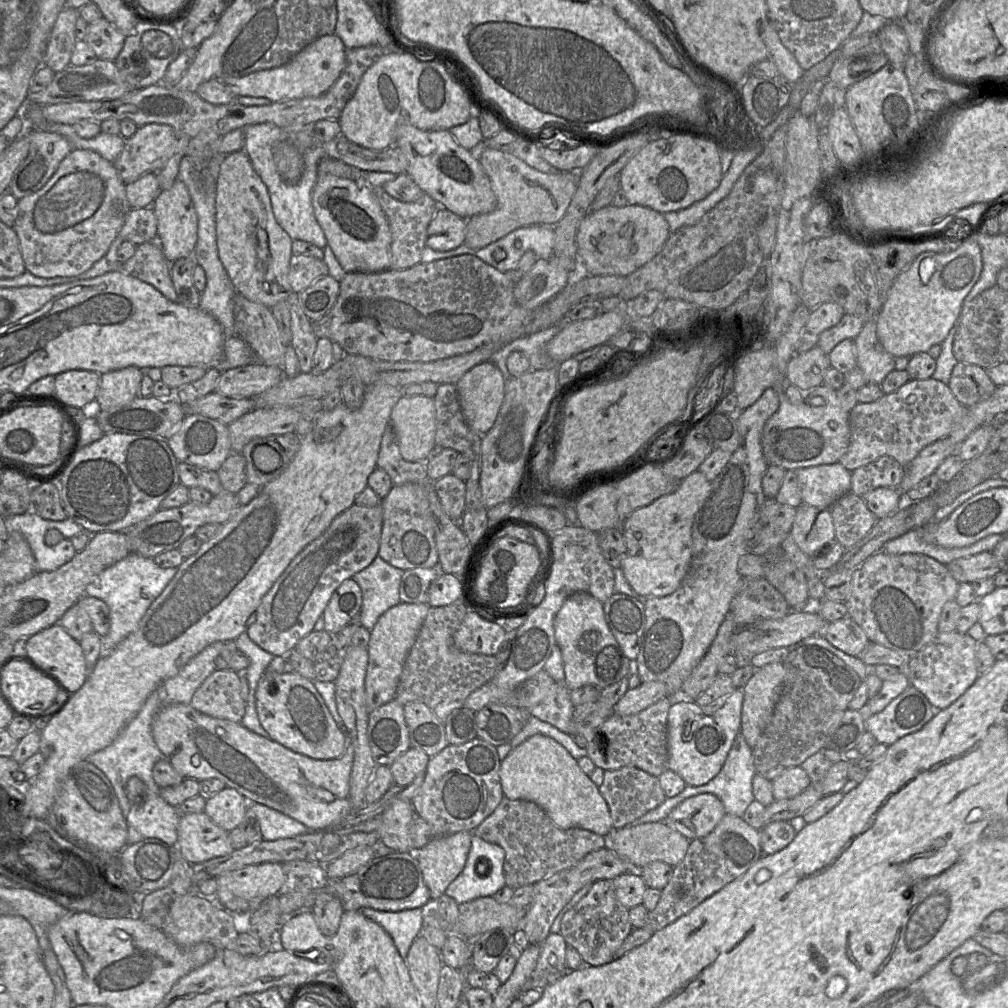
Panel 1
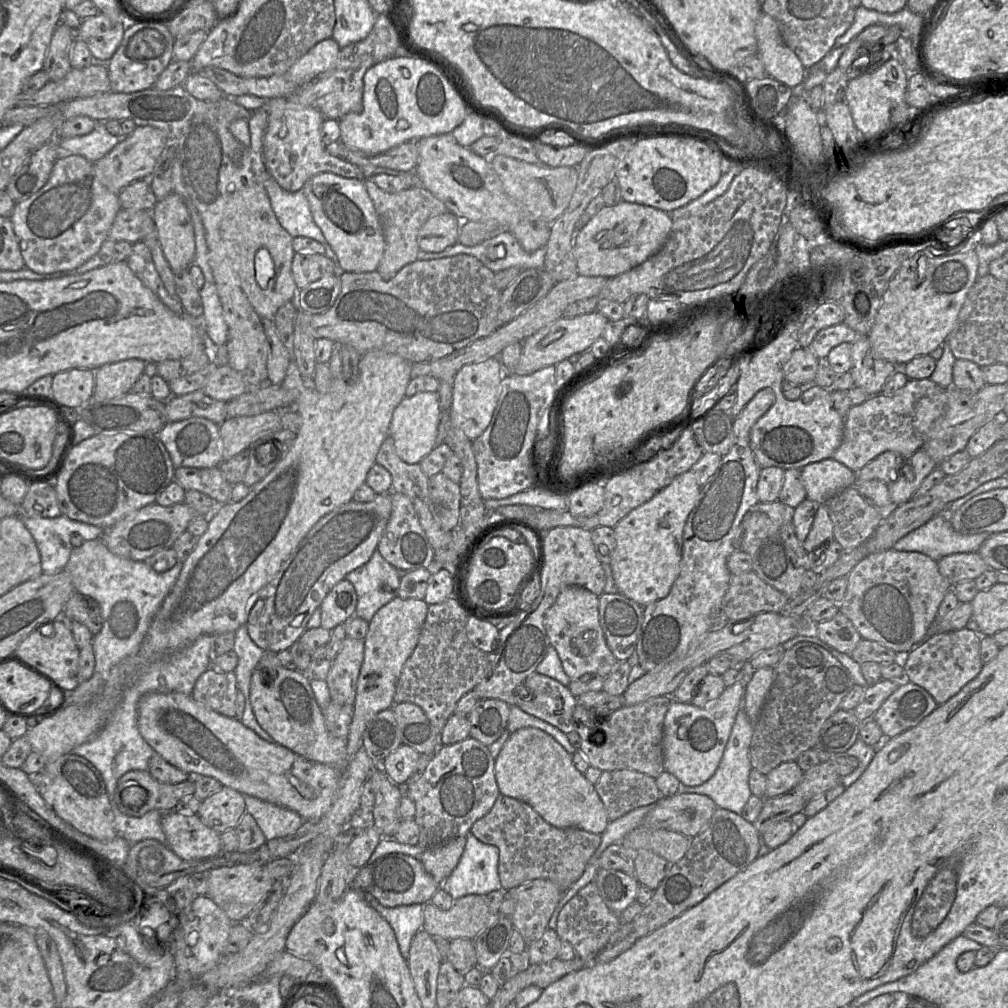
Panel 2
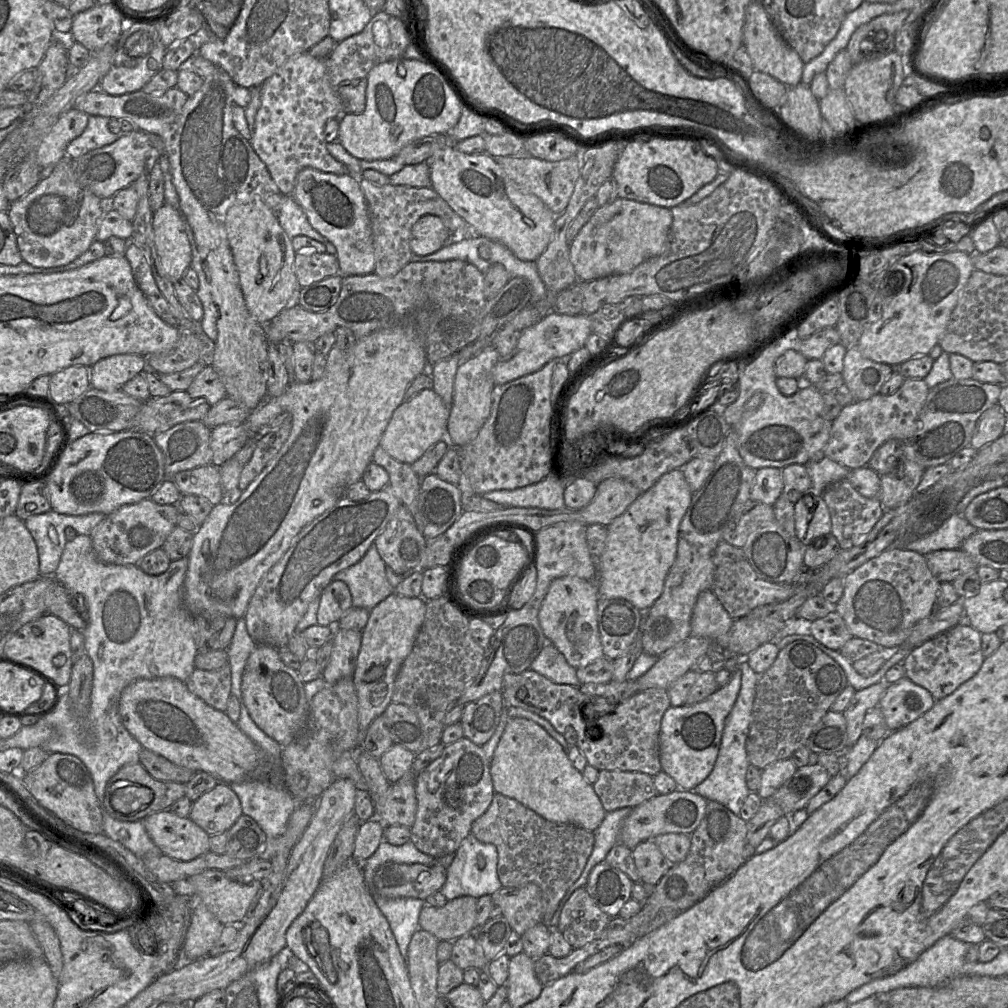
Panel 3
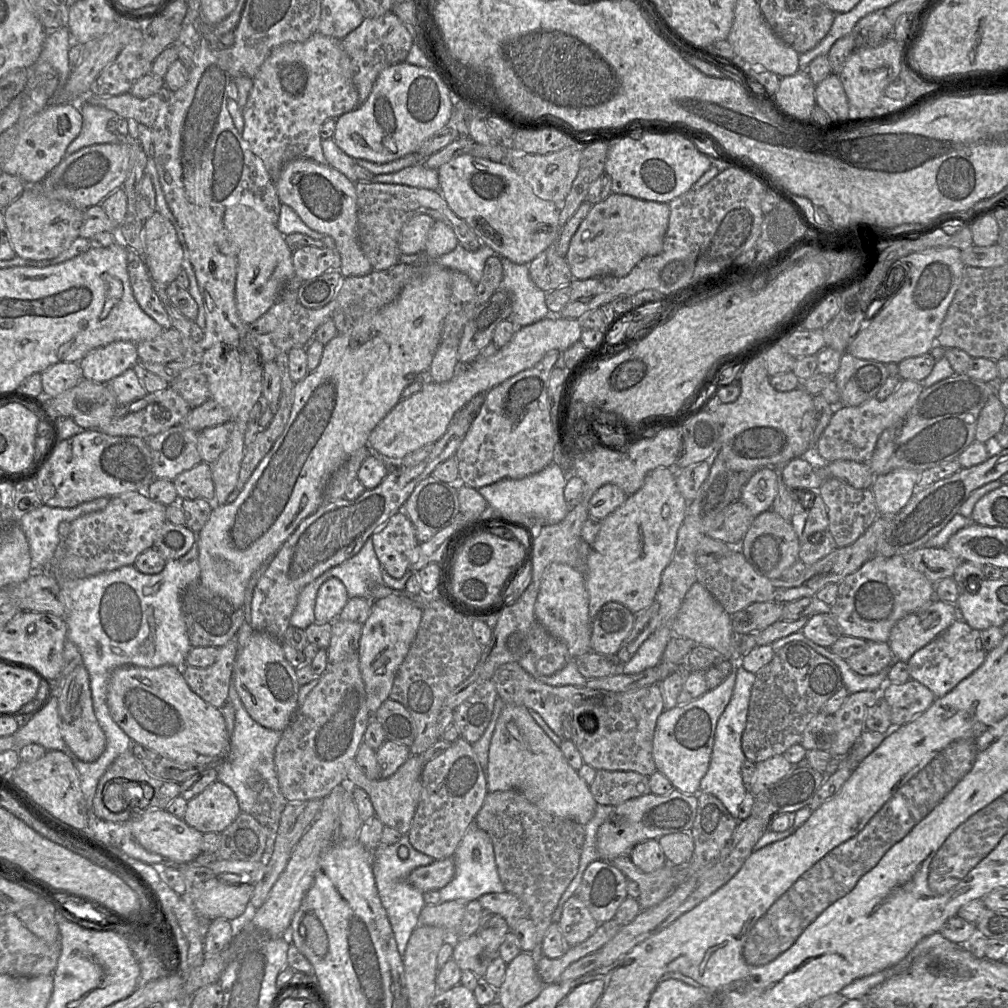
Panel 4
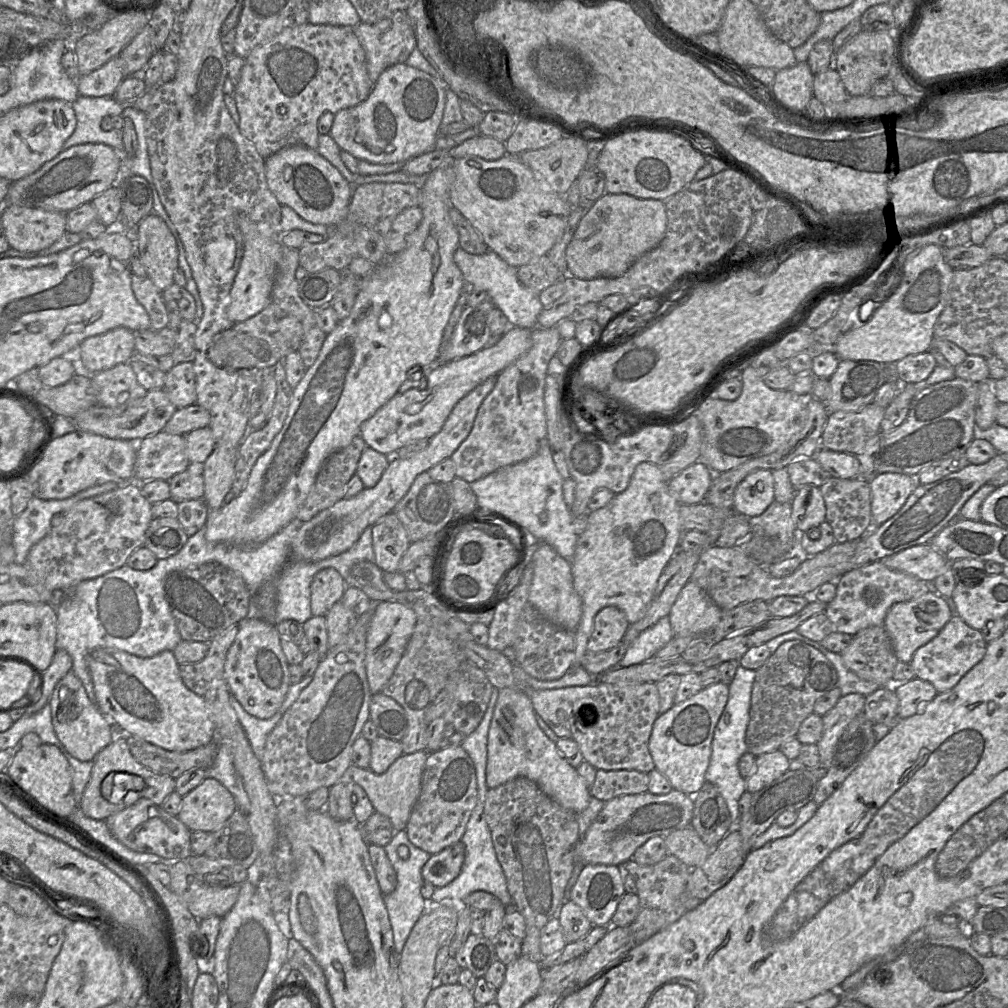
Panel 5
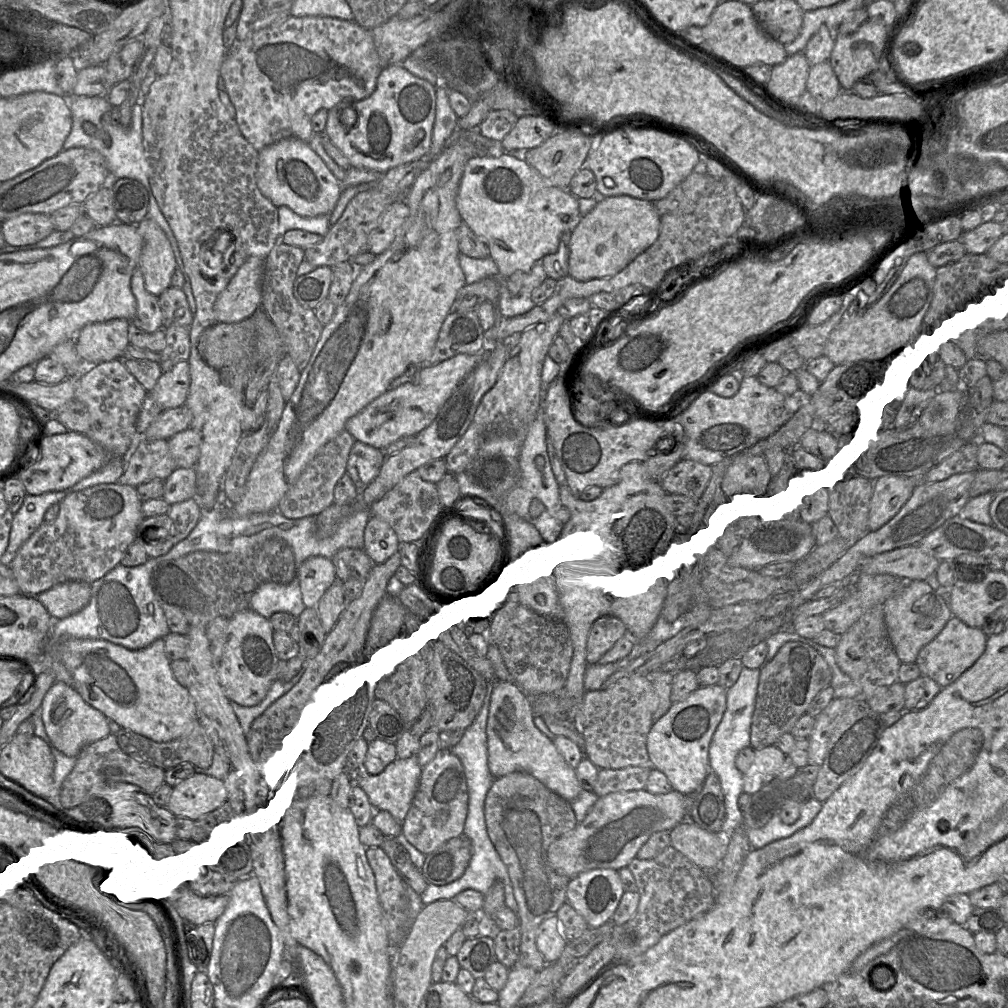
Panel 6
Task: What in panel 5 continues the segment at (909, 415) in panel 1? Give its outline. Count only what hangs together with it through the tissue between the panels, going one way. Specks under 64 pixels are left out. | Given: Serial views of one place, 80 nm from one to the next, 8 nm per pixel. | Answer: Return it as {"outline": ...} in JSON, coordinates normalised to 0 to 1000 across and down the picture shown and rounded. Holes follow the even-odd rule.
{"outline":[[[862,400],[850,409],[822,410],[817,423],[813,445],[855,450],[862,436],[873,429],[877,404]]]}

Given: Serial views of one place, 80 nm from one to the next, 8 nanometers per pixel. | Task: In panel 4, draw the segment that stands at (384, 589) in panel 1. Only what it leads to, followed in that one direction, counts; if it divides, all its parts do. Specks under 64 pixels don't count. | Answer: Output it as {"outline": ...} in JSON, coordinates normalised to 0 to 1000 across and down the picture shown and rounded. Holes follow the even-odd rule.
{"outline":[[[368,533],[352,552],[321,567],[320,578],[326,573],[335,573],[342,580],[346,593],[369,595],[369,582],[382,579],[379,566]]]}

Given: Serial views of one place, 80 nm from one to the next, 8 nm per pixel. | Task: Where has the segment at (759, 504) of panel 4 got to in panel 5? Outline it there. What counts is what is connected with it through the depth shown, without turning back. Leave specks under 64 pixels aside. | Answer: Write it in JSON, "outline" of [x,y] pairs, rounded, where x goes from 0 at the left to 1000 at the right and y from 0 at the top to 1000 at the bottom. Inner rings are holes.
{"outline":[[[762,465],[742,470],[730,483],[727,506],[746,514],[756,510],[768,497],[768,474]]]}

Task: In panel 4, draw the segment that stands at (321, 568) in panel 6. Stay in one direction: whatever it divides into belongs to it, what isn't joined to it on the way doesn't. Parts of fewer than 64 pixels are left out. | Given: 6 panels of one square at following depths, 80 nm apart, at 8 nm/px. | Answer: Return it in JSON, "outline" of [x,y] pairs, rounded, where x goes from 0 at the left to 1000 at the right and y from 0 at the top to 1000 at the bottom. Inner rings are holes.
{"outline":[[[329,572],[323,575],[315,584],[312,610],[313,618],[329,618],[338,609],[344,596],[345,587],[338,575]]]}

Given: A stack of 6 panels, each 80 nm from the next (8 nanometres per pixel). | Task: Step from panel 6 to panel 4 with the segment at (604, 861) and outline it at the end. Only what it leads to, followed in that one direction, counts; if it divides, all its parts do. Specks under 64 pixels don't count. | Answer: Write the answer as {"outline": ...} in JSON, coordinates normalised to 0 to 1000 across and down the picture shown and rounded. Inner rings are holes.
{"outline":[[[671,783],[663,789],[645,787],[611,800],[592,824],[591,842],[594,853],[605,855],[612,850],[622,850],[638,834],[654,832],[667,826],[684,825],[690,811],[691,800],[691,789],[683,789]]]}

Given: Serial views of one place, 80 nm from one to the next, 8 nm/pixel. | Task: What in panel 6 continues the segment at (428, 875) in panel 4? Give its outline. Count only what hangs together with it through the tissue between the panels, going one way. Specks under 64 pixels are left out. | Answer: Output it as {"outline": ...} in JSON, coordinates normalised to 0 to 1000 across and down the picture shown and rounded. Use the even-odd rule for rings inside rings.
{"outline":[[[457,827],[423,848],[418,865],[426,877],[442,878],[460,867],[467,850],[467,834]]]}

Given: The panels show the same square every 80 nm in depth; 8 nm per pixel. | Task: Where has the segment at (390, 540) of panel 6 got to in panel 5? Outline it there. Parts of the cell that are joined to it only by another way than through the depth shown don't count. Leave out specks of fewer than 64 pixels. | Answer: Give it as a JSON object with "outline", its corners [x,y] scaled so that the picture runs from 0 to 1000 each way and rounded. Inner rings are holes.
{"outline":[[[389,508],[369,522],[372,559],[380,567],[394,567],[408,537],[399,518]]]}

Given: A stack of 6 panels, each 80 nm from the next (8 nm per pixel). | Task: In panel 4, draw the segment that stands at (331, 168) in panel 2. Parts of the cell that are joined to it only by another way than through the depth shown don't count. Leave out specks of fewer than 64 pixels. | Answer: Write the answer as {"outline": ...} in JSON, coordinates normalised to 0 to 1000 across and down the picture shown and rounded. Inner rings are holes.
{"outline":[[[313,32],[303,41],[274,46],[263,59],[251,76],[250,88],[240,107],[242,128],[239,135],[249,150],[260,159],[273,184],[283,165],[293,158],[303,157],[325,164],[319,149],[318,125],[323,119],[334,118],[356,104],[347,58],[340,50],[338,40]]]}

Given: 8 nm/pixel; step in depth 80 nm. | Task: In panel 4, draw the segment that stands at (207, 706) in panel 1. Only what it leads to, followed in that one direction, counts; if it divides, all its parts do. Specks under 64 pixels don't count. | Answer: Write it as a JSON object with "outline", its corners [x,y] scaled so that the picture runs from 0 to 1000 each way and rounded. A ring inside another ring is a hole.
{"outline":[[[234,630],[217,642],[216,647],[211,660],[205,663],[184,660],[181,662],[181,669],[190,686],[218,703],[226,694],[226,684],[235,651]]]}

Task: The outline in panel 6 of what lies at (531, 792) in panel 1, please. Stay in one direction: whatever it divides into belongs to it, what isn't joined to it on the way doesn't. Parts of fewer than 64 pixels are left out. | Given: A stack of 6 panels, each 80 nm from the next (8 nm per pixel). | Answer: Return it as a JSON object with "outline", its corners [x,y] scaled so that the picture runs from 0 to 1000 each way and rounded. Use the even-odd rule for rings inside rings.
{"outline":[[[490,675],[482,722],[485,765],[490,773],[512,765],[522,766],[547,785],[567,796],[579,783],[570,763],[560,754],[548,734],[533,722],[529,707],[526,691],[513,680]]]}

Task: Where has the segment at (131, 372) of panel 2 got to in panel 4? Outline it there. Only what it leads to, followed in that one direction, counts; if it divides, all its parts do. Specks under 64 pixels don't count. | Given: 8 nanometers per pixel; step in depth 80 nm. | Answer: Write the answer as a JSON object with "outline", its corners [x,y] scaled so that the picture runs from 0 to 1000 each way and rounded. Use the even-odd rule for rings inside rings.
{"outline":[[[115,338],[90,347],[77,360],[83,375],[104,381],[132,365],[137,359],[139,358],[134,340]]]}

